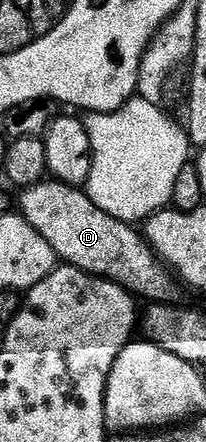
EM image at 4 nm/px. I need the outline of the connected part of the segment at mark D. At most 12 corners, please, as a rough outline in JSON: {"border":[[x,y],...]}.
{"border":[[46,179],[20,216],[64,264],[142,300],[176,284],[132,224]]}

